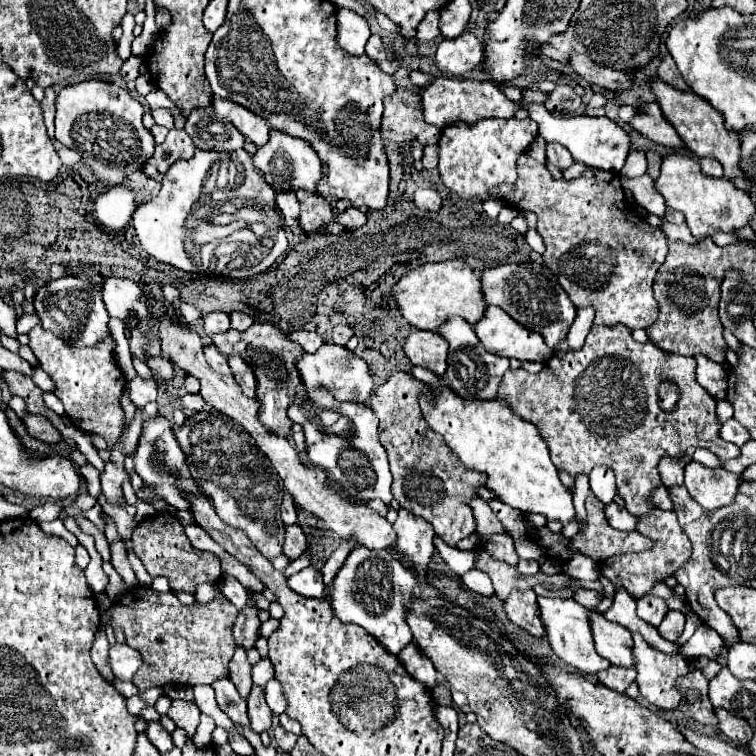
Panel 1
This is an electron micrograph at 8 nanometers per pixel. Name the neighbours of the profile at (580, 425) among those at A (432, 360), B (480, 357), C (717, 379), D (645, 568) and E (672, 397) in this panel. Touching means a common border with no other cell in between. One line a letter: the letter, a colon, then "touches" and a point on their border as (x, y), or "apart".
A: apart
B: touches (500, 382)
C: touches (700, 384)
D: touches (645, 513)
E: touches (657, 395)

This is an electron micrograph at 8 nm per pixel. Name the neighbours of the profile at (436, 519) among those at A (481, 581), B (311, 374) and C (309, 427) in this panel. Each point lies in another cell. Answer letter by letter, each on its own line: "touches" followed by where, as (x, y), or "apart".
A: apart
B: touches (371, 393)
C: touches (384, 447)

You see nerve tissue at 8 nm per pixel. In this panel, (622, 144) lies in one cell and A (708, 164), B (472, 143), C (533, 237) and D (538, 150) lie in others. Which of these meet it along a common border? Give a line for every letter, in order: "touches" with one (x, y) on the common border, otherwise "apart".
A: apart
B: touches (535, 122)
C: apart
D: touches (543, 137)

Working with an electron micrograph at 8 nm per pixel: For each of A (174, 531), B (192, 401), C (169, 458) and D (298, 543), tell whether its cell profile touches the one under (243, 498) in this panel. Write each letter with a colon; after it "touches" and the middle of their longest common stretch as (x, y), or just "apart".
A: apart
B: touches (198, 411)
C: touches (186, 462)
D: touches (283, 539)

